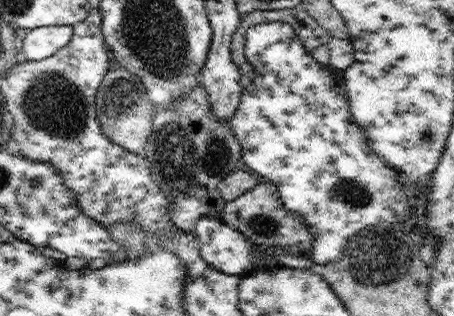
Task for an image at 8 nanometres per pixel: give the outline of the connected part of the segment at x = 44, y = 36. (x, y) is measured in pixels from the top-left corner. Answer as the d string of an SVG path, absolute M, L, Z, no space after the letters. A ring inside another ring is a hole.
M55 25L30 29L23 39L21 57L28 62L51 57L65 47L73 37L71 25Z

